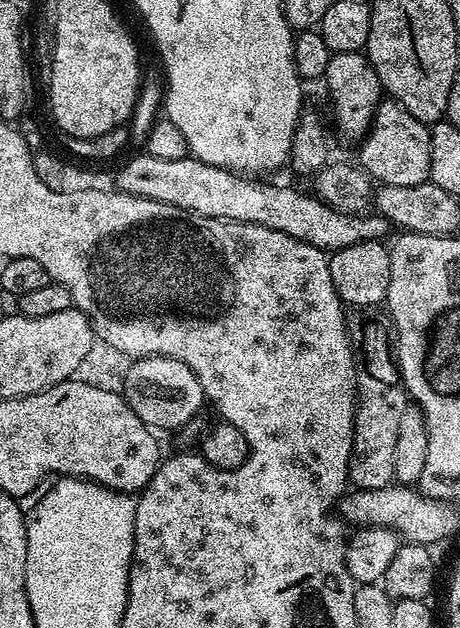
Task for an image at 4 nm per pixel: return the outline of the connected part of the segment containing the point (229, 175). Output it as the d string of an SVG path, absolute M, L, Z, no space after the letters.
M150 156L135 158L119 174L118 189L125 194L135 194L138 198L152 198L188 214L199 214L203 218L223 218L227 222L248 222L265 228L273 228L277 232L285 232L302 242L313 244L319 250L334 252L345 248L349 244L358 242L373 242L386 239L389 223L378 212L364 212L362 214L346 214L333 209L312 193L305 194L301 190L294 190L291 186L274 186L267 180L252 180L232 170L225 170L222 166L210 166L200 162L194 156L181 160L157 160Z

